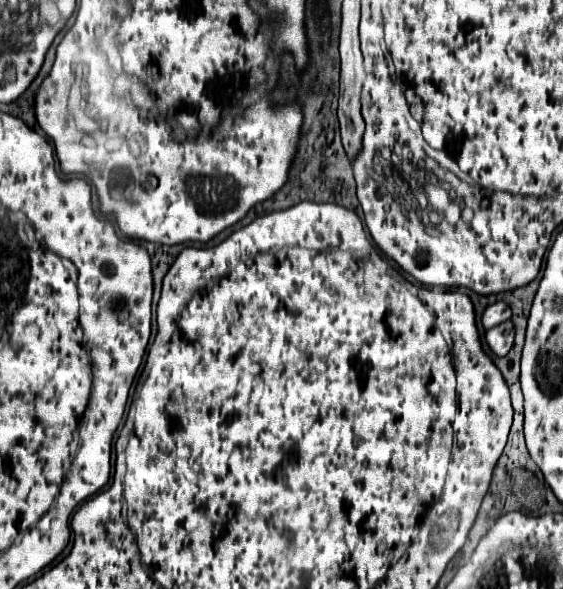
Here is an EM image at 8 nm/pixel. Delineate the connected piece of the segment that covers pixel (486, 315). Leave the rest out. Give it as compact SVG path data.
M494 303L494 305L488 305L486 311L482 313L482 325L484 325L484 329L490 329L494 325L508 321L510 317L512 317L512 311L506 303Z

